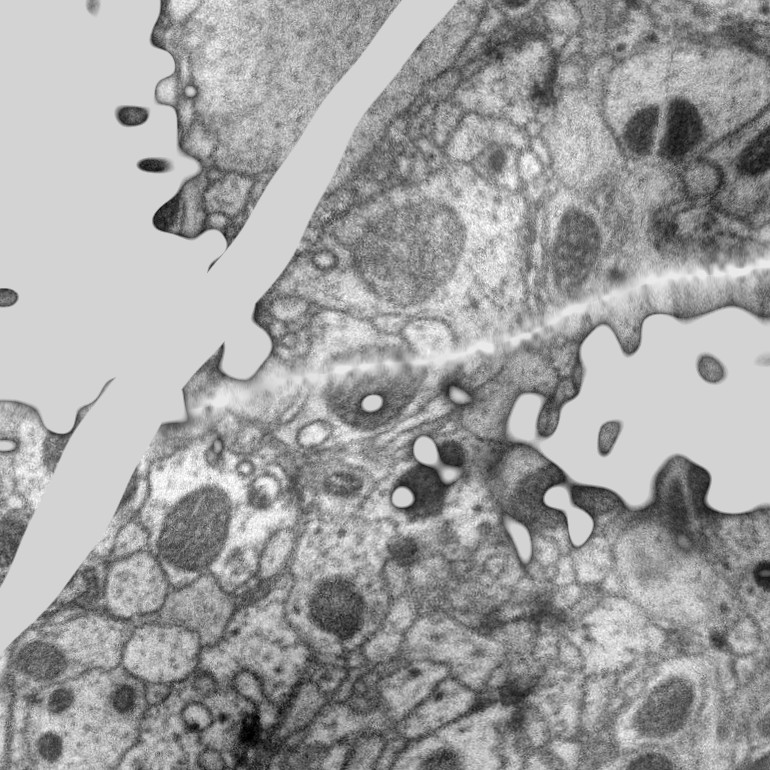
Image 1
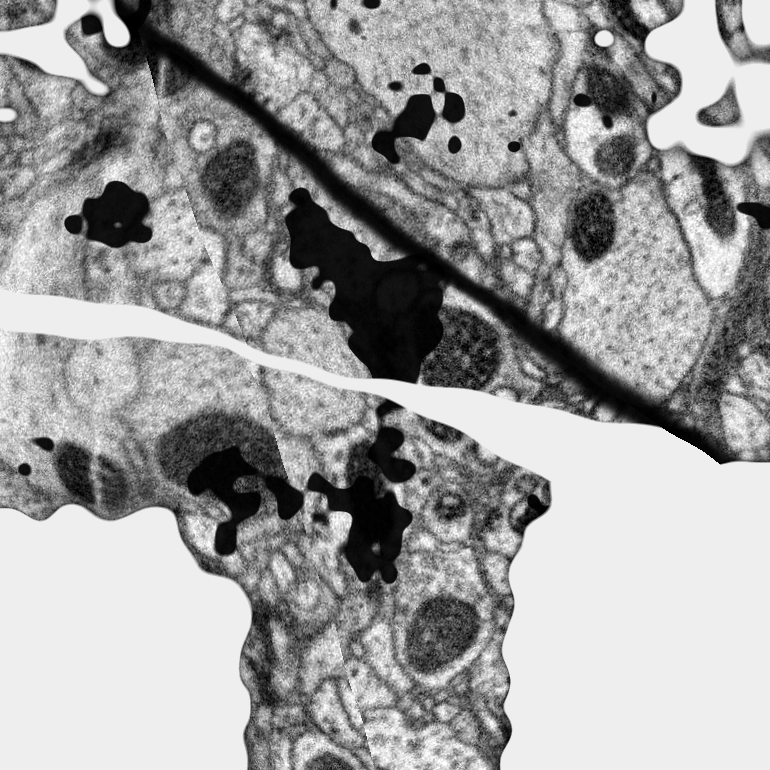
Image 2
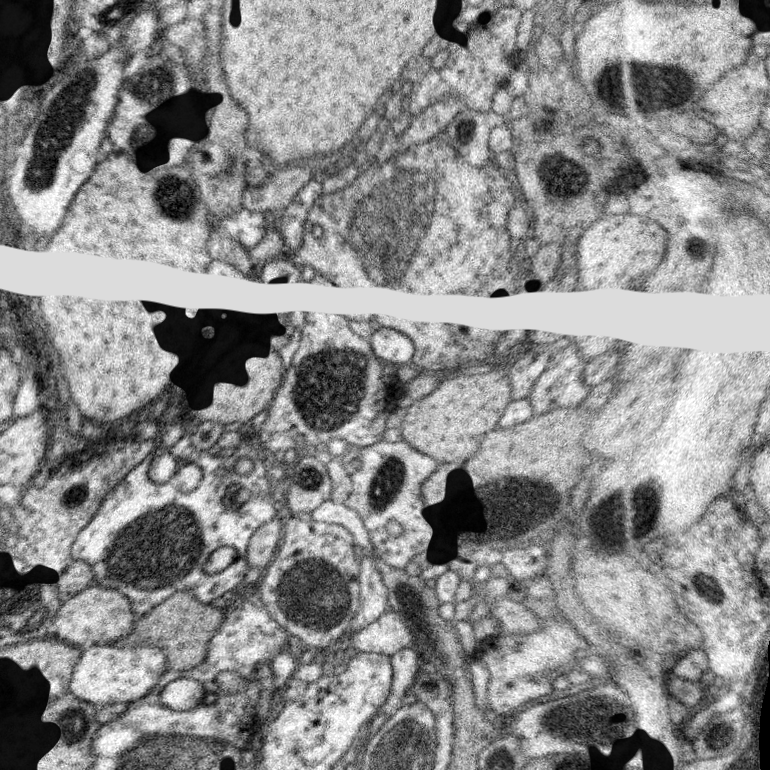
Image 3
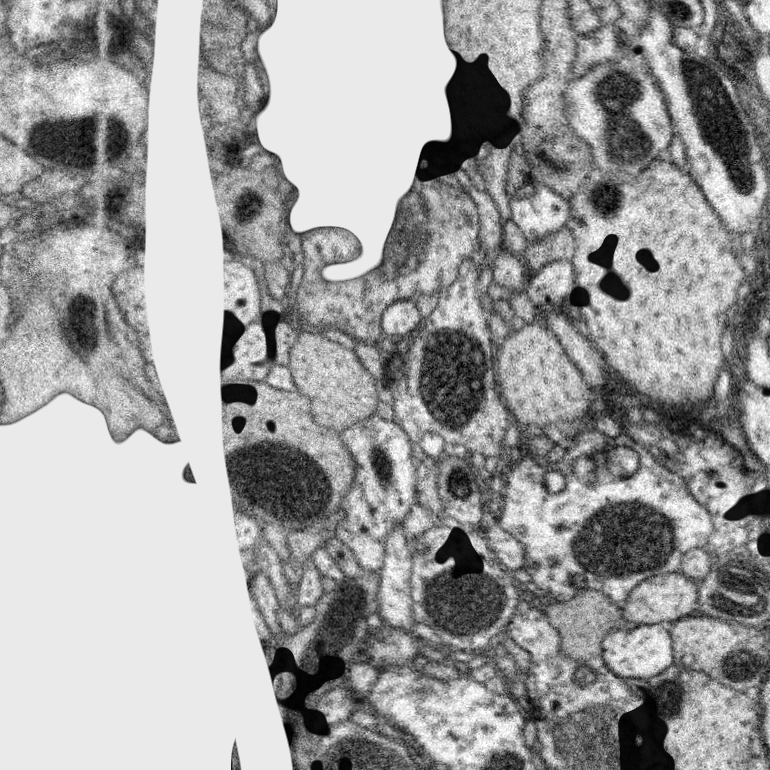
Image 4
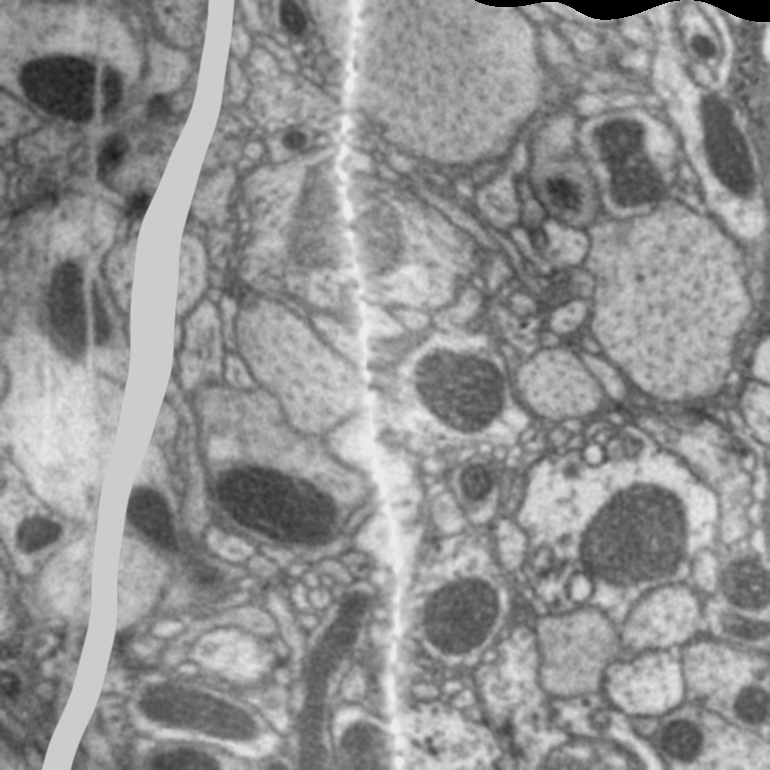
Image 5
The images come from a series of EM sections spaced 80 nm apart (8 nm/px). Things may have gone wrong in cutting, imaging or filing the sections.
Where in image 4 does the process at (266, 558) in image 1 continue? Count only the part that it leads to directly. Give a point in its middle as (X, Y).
(509, 552)

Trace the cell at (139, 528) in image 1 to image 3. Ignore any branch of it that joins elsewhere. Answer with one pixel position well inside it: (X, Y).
(76, 579)

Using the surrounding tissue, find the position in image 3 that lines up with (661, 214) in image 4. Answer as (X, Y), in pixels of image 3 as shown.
(121, 207)

